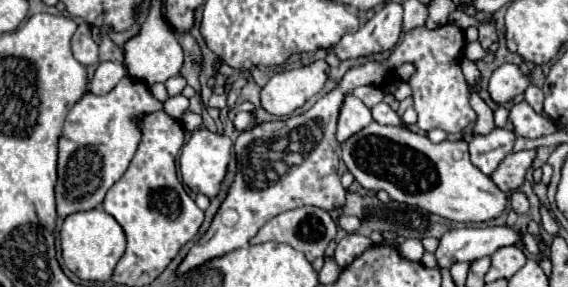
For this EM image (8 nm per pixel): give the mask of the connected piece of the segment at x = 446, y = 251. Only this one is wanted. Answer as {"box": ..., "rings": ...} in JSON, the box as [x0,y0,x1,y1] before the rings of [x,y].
{"box":[436,226,522,268],"rings":[[[488,226],[488,228],[462,228],[450,230],[440,238],[436,250],[438,264],[450,268],[456,262],[472,262],[484,256],[492,256],[504,246],[516,246],[522,240],[522,232],[510,226]]]}

